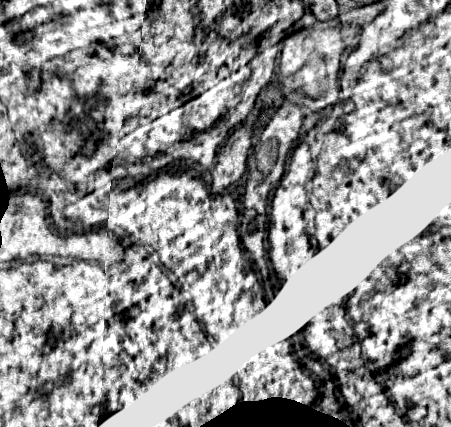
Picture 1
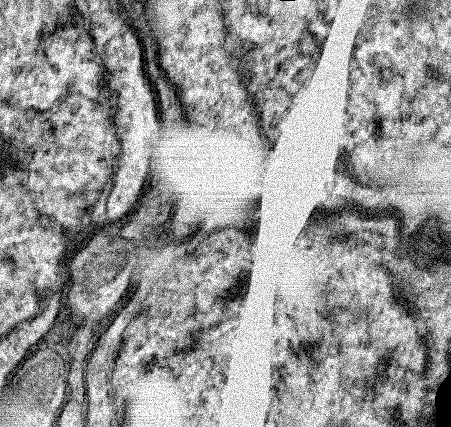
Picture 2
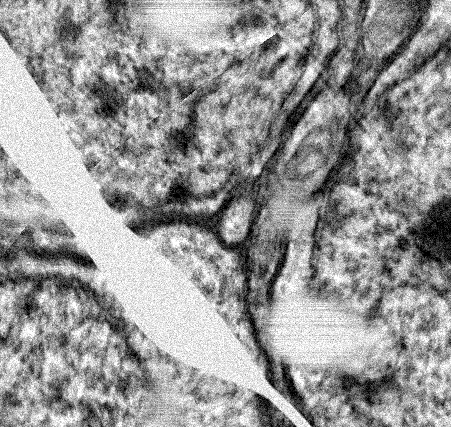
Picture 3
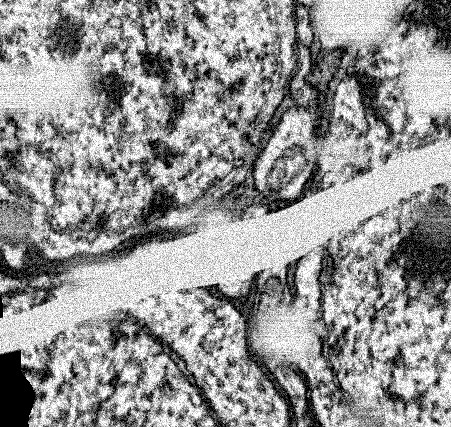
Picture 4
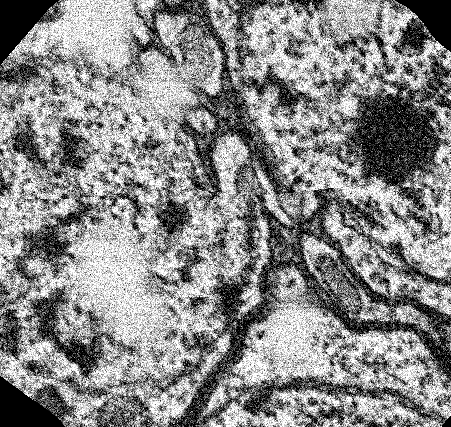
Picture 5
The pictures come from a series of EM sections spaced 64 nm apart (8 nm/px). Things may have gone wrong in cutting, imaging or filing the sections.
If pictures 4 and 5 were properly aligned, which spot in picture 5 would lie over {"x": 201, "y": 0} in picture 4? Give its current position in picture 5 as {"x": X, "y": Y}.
{"x": 70, "y": 125}

